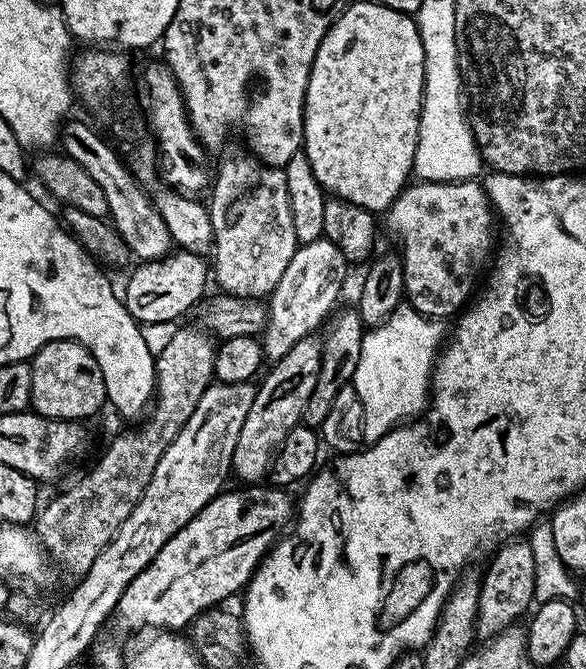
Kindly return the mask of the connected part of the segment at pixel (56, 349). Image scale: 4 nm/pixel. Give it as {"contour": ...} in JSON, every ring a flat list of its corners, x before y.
{"contour":[[52,340,46,346,42,346,36,351,36,355,30,361,32,365,32,402,31,411,37,412,40,416,45,416,51,420,74,420,77,422,87,421,87,416,92,416,100,407,105,407,106,397,104,395,104,379,102,378,102,370,98,366,98,362,86,351,77,340]]}

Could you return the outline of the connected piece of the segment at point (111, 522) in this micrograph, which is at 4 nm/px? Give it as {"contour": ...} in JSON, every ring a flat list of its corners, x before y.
{"contour":[[180,326,166,350,156,358,156,391,146,419,133,432,124,432,108,444,100,461,73,488,60,492,48,505,39,509,34,531,40,547,72,575,79,578,94,566,94,558,118,534,122,522,130,518,134,506,144,497,154,466,166,454,170,442,178,438,182,426,190,422,194,406,202,402,202,394,214,382,214,358,217,345,209,333,199,327]]}

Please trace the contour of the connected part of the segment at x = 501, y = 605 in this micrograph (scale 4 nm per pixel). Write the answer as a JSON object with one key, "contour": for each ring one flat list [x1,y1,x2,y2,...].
{"contour":[[512,538,501,543,500,547,491,553,490,559,492,561,489,562,488,569,484,572,484,580,482,579,480,584,476,611,476,634,484,642,513,627,519,621,516,620,519,616,527,617,536,600,534,550,530,550,527,539]]}

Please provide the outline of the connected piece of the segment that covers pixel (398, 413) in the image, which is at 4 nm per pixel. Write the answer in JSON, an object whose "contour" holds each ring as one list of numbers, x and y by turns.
{"contour":[[405,302,386,322,365,331,358,366,350,381,362,402,365,441,381,440,391,428,417,419,427,409,430,377,446,336,446,328,444,332,440,324,439,319,423,316]]}

